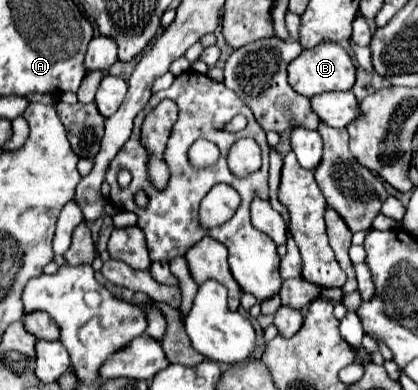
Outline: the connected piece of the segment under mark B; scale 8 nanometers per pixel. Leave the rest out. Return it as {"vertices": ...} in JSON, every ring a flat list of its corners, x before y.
{"vertices":[[322,43,312,49,304,49,288,65,288,81,294,91,306,97,314,97,318,93,328,93,328,91,348,91,356,83,356,67,350,55,338,43]]}

